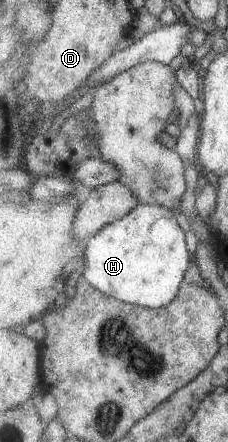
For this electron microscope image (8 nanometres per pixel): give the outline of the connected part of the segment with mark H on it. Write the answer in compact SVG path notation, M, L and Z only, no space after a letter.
M140 202L125 218L105 225L96 235L89 238L87 242L87 254L84 254L85 270L83 278L87 284L92 284L95 288L98 288L101 292L107 294L107 296L116 298L120 301L125 301L148 309L160 309L161 307L167 306L179 296L183 280L185 280L185 274L187 274L189 266L192 265L191 254L189 254L187 240L185 240L185 231L186 230L181 227L179 221L177 222L177 211L161 205L150 205L149 203Z

